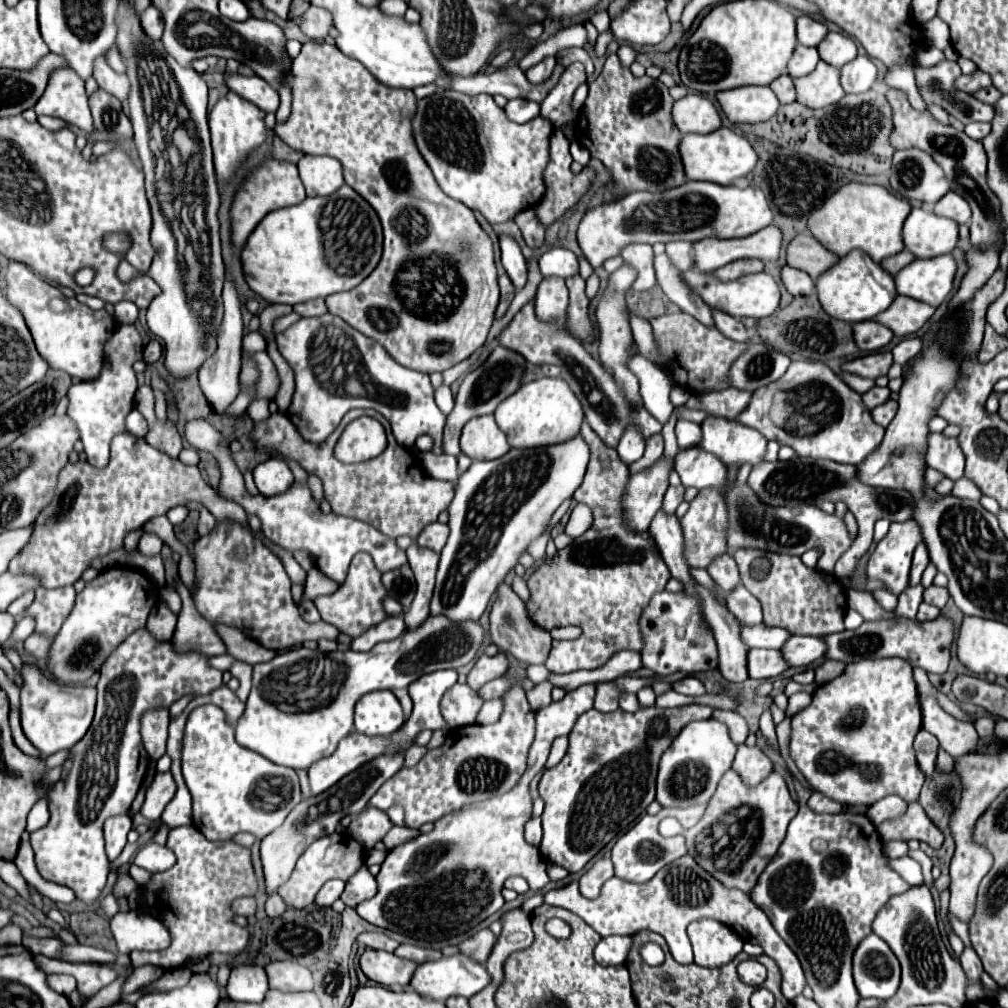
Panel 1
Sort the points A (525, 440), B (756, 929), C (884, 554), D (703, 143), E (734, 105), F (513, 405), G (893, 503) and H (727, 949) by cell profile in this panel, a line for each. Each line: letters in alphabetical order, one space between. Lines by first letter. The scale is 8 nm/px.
A F
B
C
D
E
G
H

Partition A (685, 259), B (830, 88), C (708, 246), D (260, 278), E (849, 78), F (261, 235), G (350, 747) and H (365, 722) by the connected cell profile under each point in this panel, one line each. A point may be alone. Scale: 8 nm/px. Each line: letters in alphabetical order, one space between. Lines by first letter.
A
B
C
D F
E
G
H

